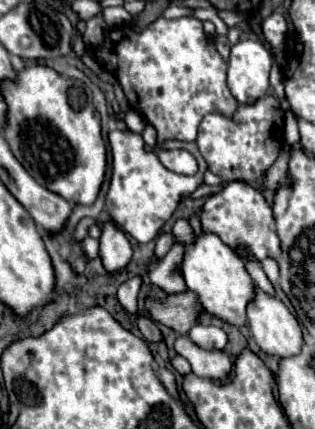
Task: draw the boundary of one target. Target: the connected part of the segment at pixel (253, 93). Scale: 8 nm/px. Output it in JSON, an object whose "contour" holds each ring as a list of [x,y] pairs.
{"contour":[[[240,40],[228,58],[228,88],[238,104],[252,104],[268,92],[272,54],[260,40]]]}

